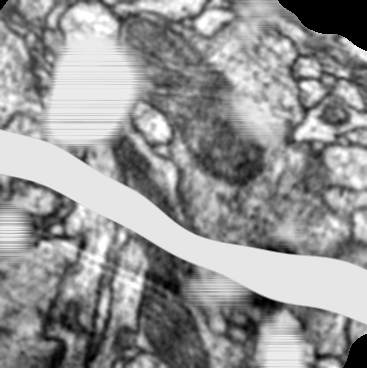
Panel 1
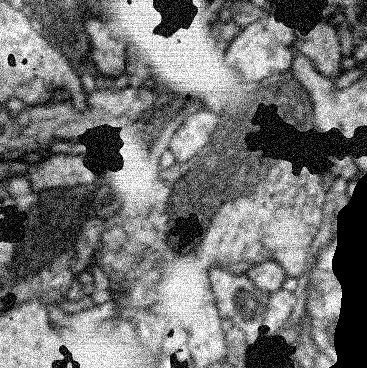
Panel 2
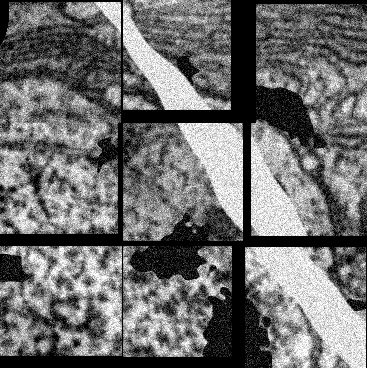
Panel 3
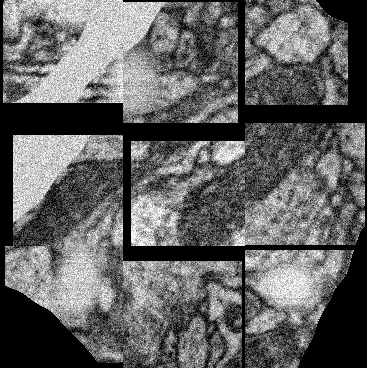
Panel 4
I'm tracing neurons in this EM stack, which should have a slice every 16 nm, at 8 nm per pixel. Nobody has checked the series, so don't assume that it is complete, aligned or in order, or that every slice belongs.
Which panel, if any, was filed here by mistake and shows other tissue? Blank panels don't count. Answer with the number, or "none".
3

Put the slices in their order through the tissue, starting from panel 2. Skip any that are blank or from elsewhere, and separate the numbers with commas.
2, 1, 4

